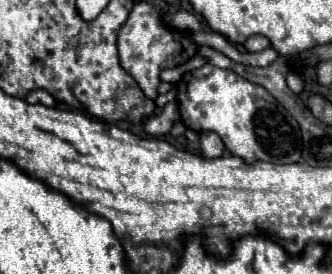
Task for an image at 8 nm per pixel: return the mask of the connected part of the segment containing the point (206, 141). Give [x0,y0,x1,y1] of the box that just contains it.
[200,131,224,159]

